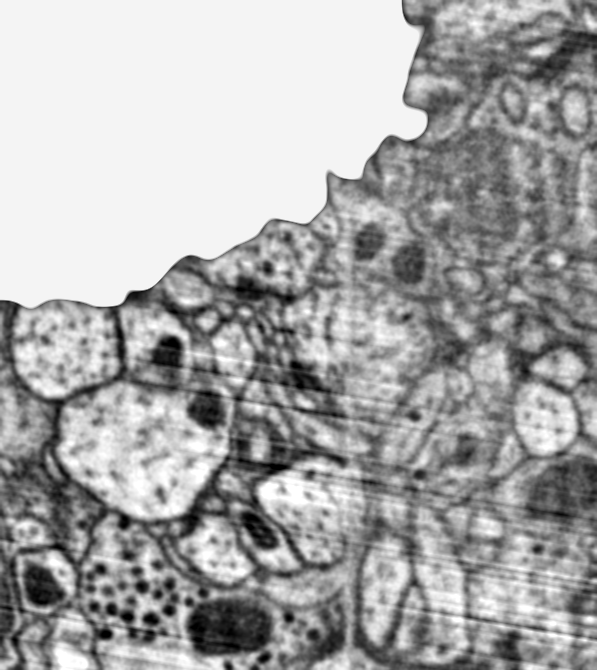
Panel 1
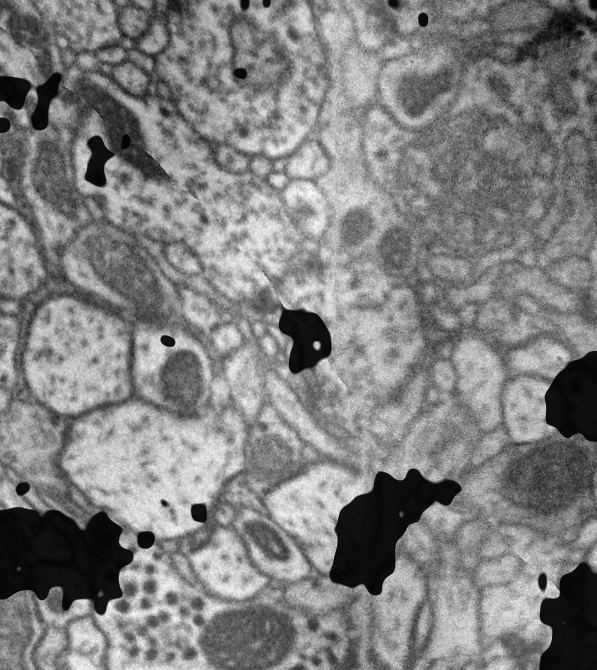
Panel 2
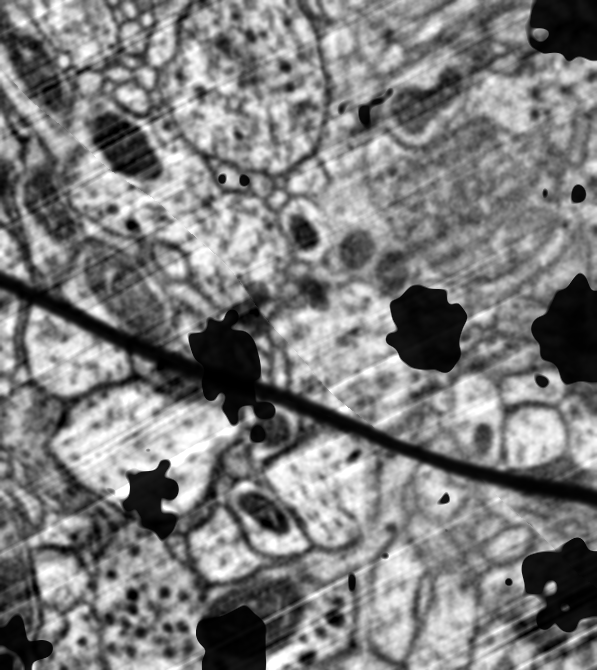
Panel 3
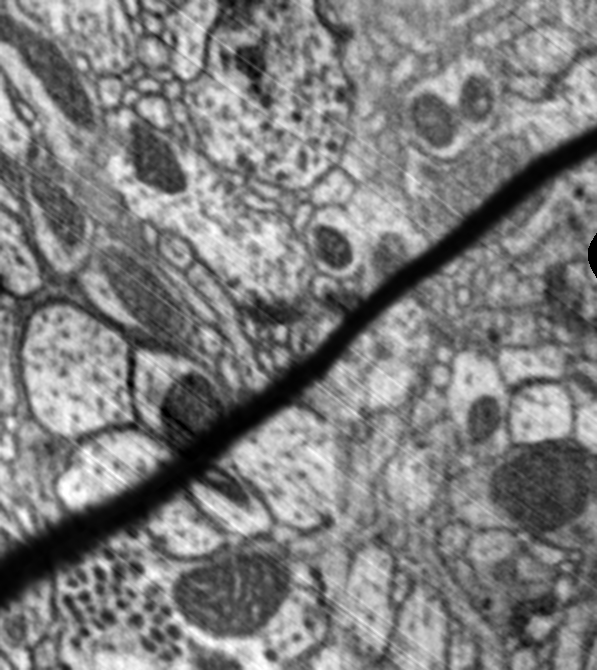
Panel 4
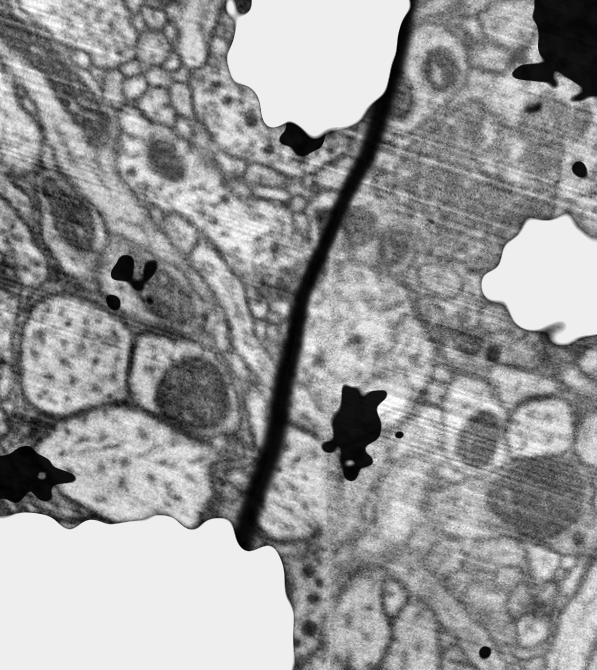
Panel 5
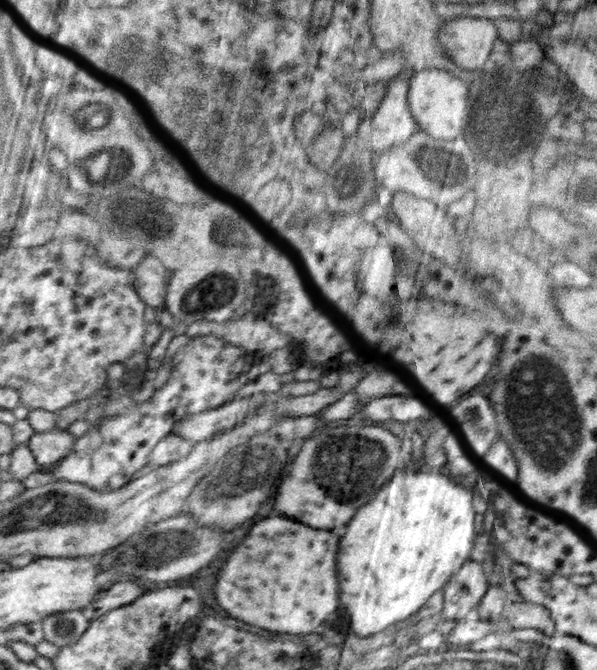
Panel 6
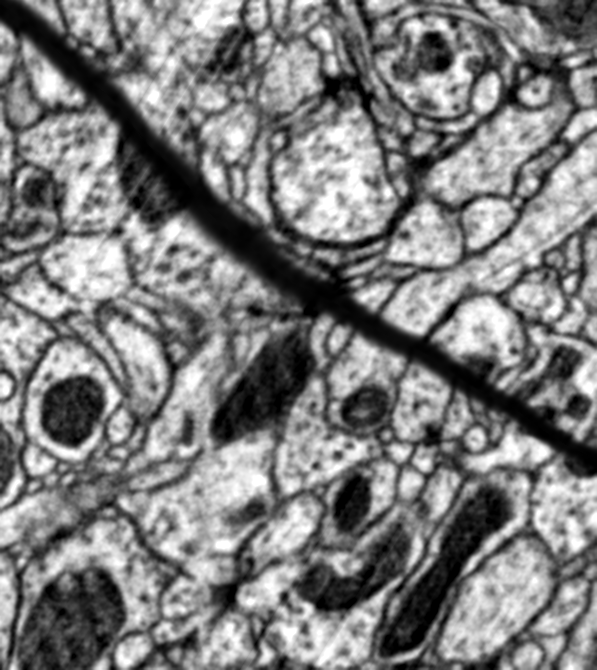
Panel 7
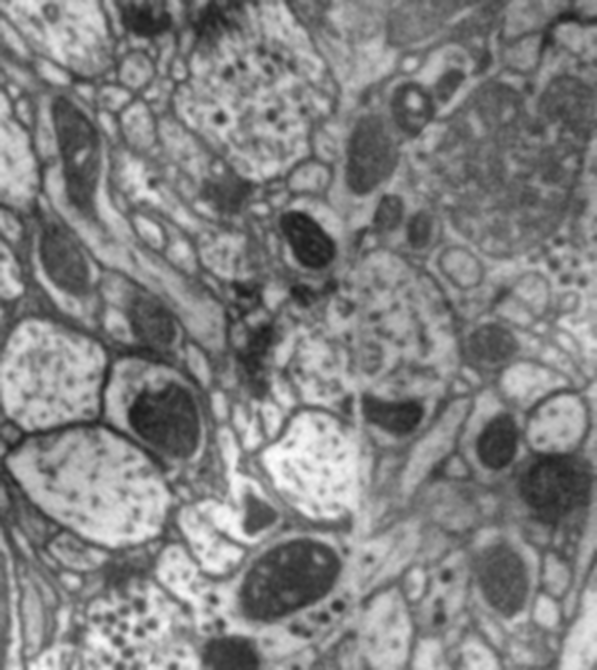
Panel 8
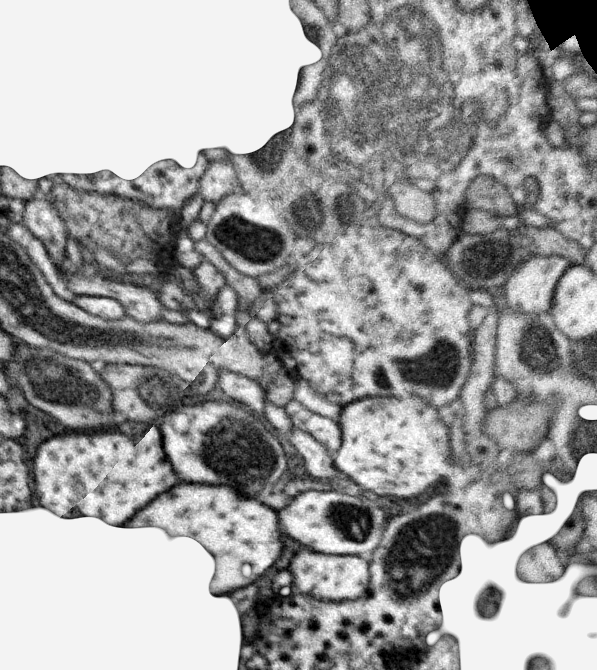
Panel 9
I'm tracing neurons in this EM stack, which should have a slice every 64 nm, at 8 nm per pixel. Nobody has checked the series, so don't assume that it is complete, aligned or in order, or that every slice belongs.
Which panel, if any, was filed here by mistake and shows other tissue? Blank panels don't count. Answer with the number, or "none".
7

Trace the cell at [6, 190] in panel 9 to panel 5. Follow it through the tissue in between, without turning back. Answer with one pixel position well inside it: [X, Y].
[153, 48]

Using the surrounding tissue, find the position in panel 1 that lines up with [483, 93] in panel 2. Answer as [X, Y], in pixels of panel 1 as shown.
[497, 107]

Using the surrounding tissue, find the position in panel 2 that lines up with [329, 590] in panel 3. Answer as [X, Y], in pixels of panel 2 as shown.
[329, 610]

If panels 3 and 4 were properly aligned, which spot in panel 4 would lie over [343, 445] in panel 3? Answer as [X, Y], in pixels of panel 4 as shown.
[309, 427]

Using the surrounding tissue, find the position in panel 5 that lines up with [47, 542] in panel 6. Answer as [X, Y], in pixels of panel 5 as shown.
[58, 124]

